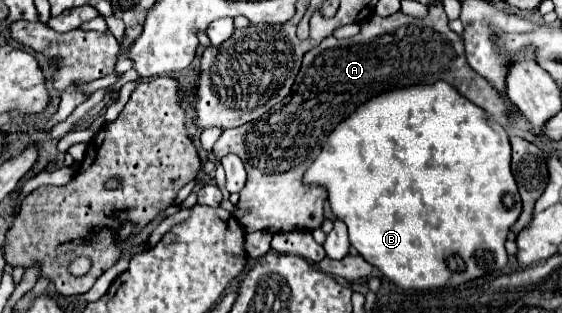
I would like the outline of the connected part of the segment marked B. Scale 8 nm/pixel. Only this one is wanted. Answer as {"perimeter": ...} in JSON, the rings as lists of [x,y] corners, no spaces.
{"perimeter":[[[432,83],[432,85],[414,85],[414,87],[400,87],[390,89],[386,93],[376,95],[374,99],[368,99],[360,107],[356,107],[354,113],[350,113],[338,127],[330,133],[330,139],[322,147],[320,155],[314,159],[314,163],[306,169],[304,179],[306,185],[318,185],[326,189],[330,209],[336,219],[344,221],[350,235],[350,245],[376,269],[380,269],[390,281],[394,281],[402,289],[434,289],[434,287],[456,287],[460,283],[466,283],[470,279],[494,273],[502,269],[508,261],[508,253],[504,249],[506,235],[510,231],[510,225],[518,219],[522,211],[520,195],[516,189],[516,181],[510,169],[510,141],[506,129],[500,125],[490,125],[490,119],[486,113],[470,103],[466,97],[458,95],[454,87],[448,83]]]}

